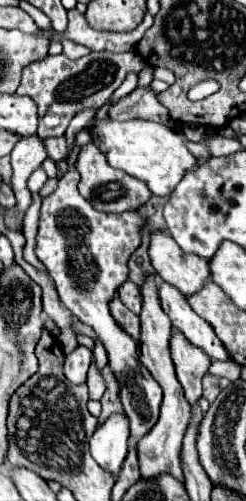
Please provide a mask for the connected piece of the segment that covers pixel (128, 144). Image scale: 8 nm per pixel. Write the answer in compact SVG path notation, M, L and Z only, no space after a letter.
M101 120L101 142L99 136L95 136L93 142L101 148L101 152L107 156L113 168L119 168L143 180L155 196L169 196L175 190L175 186L181 182L183 174L191 172L199 164L199 158L195 158L187 150L185 138L179 132L171 130L169 126L157 122Z

